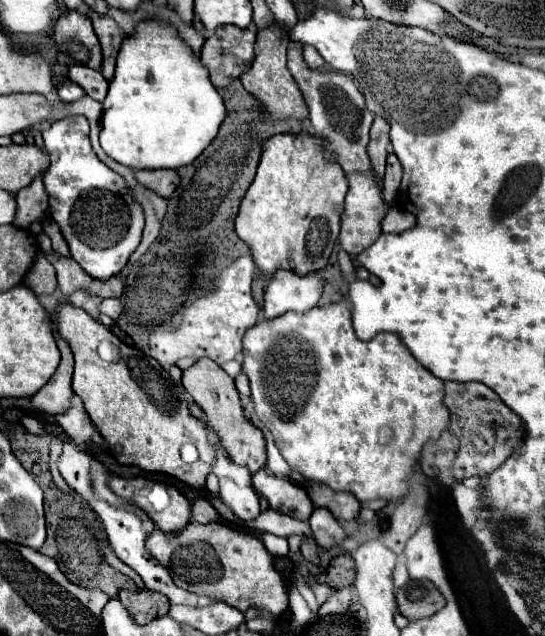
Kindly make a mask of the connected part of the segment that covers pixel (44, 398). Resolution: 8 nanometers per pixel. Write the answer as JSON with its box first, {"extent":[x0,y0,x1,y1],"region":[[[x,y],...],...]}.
{"extent":[32,327,74,415],"region":[[[54,327],[54,337],[58,343],[58,349],[62,353],[62,361],[56,369],[56,373],[52,375],[52,379],[34,395],[32,403],[36,405],[36,409],[54,415],[64,411],[70,403],[72,403],[72,369],[74,369],[74,359],[72,359],[72,351],[68,347],[68,343],[60,337],[58,329]]]}

